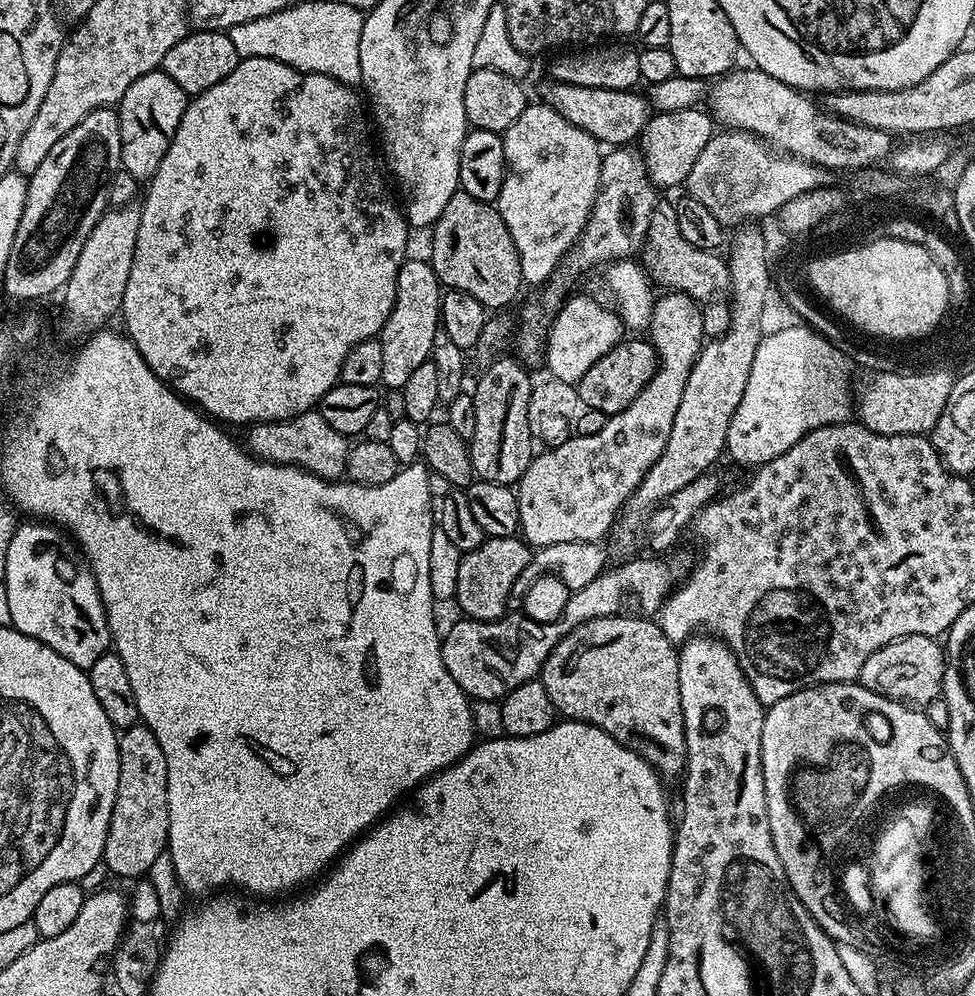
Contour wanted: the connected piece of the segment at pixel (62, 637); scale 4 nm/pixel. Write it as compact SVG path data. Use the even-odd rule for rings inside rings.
M51 522L21 523L10 540L2 583L6 586L10 605L11 627L22 634L50 646L50 650L62 654L62 658L85 670L92 668L94 662L98 662L98 658L102 658L102 654L109 651L112 635L106 610L102 606L96 575L92 573L79 544L63 528Z

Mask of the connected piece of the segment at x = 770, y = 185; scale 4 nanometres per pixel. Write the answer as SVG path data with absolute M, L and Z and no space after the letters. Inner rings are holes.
M720 130L706 142L706 150L698 154L698 162L694 162L694 170L690 170L686 181L686 192L702 202L722 225L736 226L741 222L759 221L759 216L768 216L771 212L772 215L779 213L790 198L831 185L832 176L833 173L821 164L777 154L750 132Z

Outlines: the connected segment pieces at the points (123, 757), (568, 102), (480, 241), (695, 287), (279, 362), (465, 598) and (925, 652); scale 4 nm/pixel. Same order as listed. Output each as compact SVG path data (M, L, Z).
M142 722L119 733L120 773L118 794L114 798L114 810L110 814L110 826L106 834L106 846L102 857L103 867L108 867L116 876L147 877L150 866L164 853L168 846L168 771L166 754L158 746L158 738Z
M549 83L548 93L542 96L566 122L574 122L586 134L590 134L604 146L628 146L639 137L650 115L647 95L636 90L602 90L594 86L574 86L573 84Z
M457 190L450 202L446 202L446 210L442 210L432 225L430 235L430 263L445 289L470 294L470 298L478 298L478 302L489 310L504 310L519 294L522 270L518 266L518 250L514 238L510 238L510 230L506 230L506 222L502 222L492 204Z
M657 203L650 218L648 236L642 249L642 263L645 272L652 277L653 285L664 290L684 292L691 300L707 302L723 297L731 289L730 270L727 259L710 249L698 249L686 242L678 226L677 205L675 203Z
M246 56L240 59L238 66L222 78L222 82L214 82L210 90L199 92L196 96L191 97L182 114L182 122L178 122L178 130L170 142L170 150L158 162L158 170L152 175L151 180L147 181L146 188L148 193L145 194L144 200L140 204L141 221L139 223L138 238L134 247L134 258L131 263L130 276L126 281L126 292L122 298L120 312L124 316L124 328L132 345L142 354L146 366L159 380L164 381L173 392L179 392L185 400L191 402L197 409L203 410L209 417L217 421L228 424L244 424L251 426L254 424L269 424L279 420L289 420L303 412L313 411L319 405L320 399L338 383L342 362L346 362L346 354L358 342L370 340L379 337L382 326L386 318L390 318L390 310L394 306L394 294L396 293L396 283L398 282L398 270L404 264L408 248L408 232L410 225L401 209L394 201L388 197L388 188L384 185L384 180L380 177L380 172L376 169L376 160L372 157L372 144L368 141L368 128L370 132L370 120L366 115L366 104L363 99L360 100L355 96L353 89L347 84L338 82L326 74L314 74L313 72L300 72L297 68L292 68L289 64L278 62L275 58L258 58L257 56Z
M519 535L489 536L474 550L463 553L458 562L458 590L454 604L469 620L498 620L509 611L510 597L518 574L526 570L534 552L527 540Z
M930 636L898 638L870 654L862 666L858 683L866 690L874 690L892 700L928 705L944 691L944 658L946 652L939 639Z

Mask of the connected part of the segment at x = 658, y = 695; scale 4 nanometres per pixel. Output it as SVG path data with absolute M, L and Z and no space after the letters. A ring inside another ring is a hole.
M640 614L624 615L594 618L570 630L570 634L566 634L557 642L554 650L550 650L538 679L546 686L546 694L550 694L550 702L554 702L561 717L581 720L606 730L610 738L638 753L661 777L679 777L688 755L682 718L682 694L678 694L680 658L677 645L666 638L655 619Z

